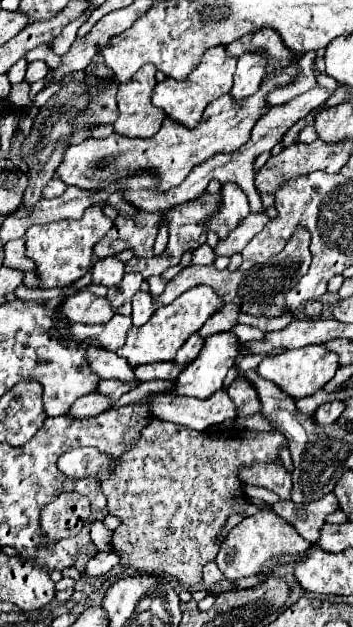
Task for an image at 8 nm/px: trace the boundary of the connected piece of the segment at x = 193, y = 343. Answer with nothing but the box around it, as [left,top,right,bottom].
[175,333,205,365]

